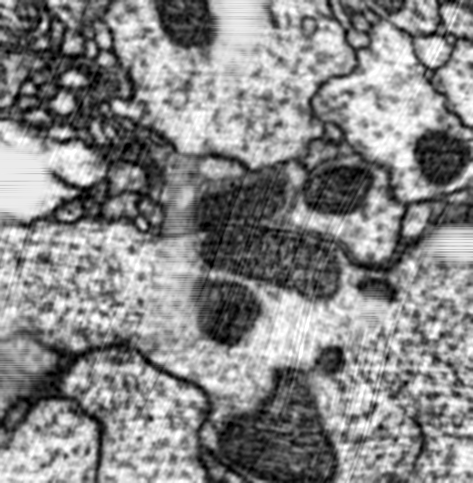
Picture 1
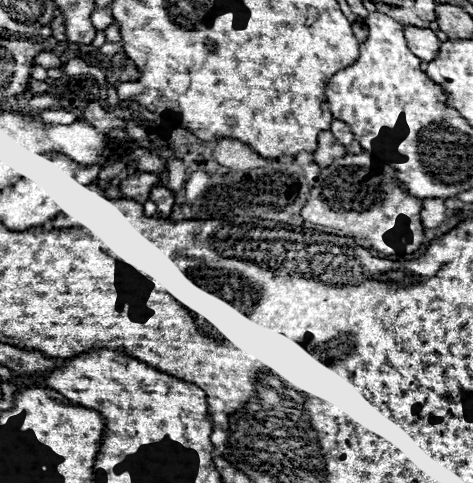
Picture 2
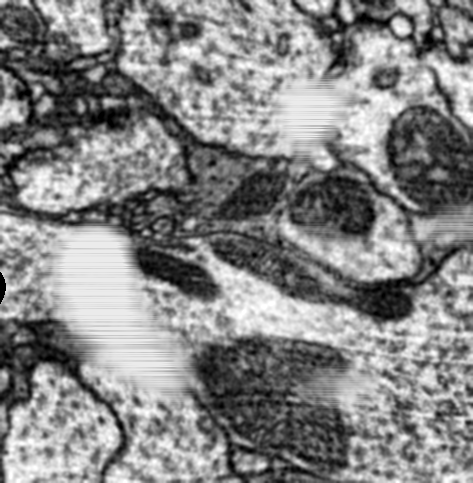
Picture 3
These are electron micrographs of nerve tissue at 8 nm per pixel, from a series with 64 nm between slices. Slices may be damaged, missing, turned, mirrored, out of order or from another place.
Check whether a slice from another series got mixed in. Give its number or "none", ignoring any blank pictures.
none

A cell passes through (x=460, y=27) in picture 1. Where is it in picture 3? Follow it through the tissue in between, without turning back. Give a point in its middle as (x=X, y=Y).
(x=458, y=31)

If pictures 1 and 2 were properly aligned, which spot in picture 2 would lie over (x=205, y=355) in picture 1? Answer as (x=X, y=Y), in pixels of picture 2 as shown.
(x=206, y=359)

